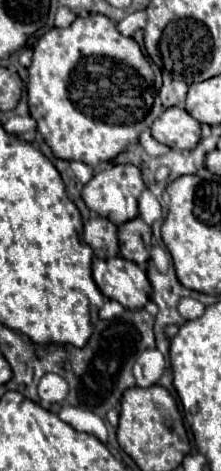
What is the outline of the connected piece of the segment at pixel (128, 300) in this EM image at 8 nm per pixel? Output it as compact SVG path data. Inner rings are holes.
M123 256L109 260L93 258L93 280L103 296L117 300L129 310L139 310L149 302L151 286L147 274Z

